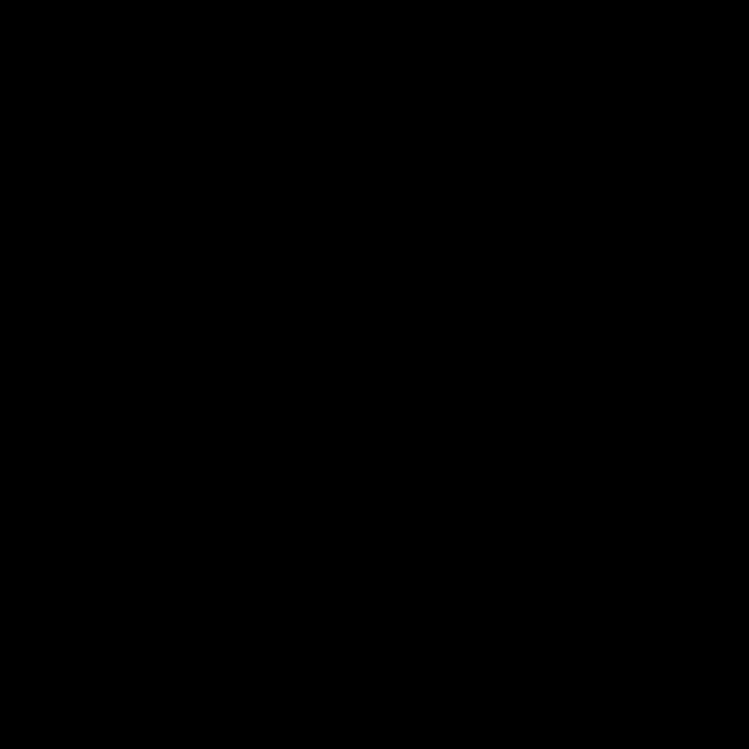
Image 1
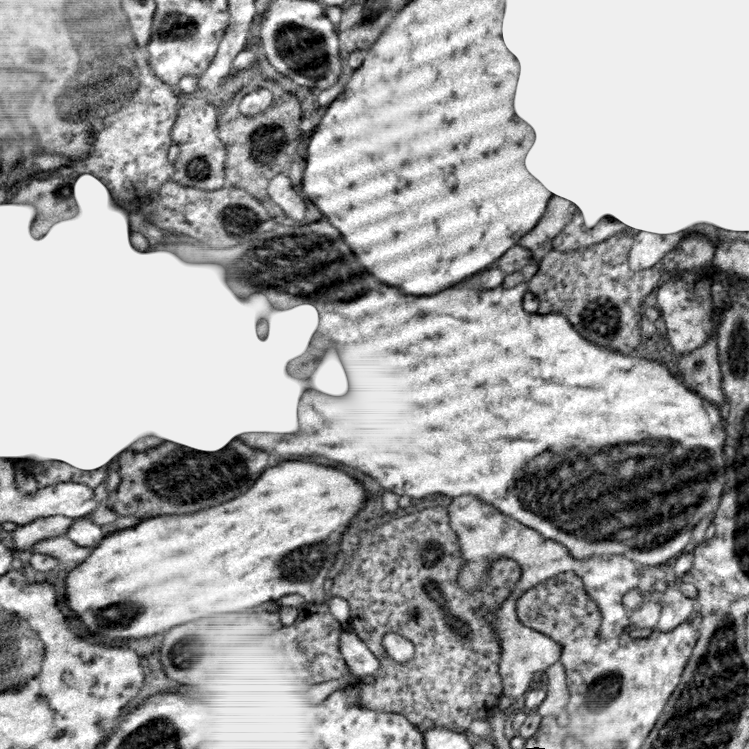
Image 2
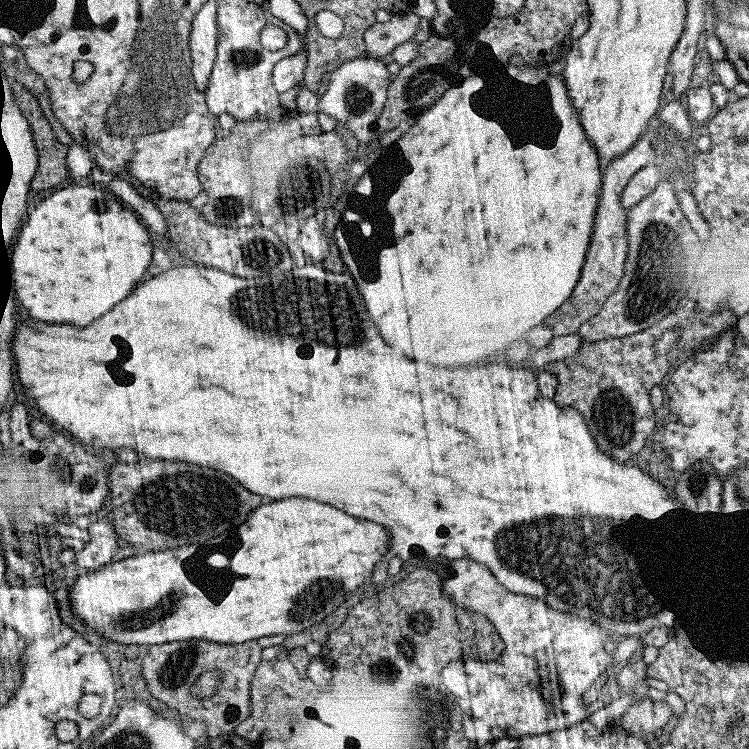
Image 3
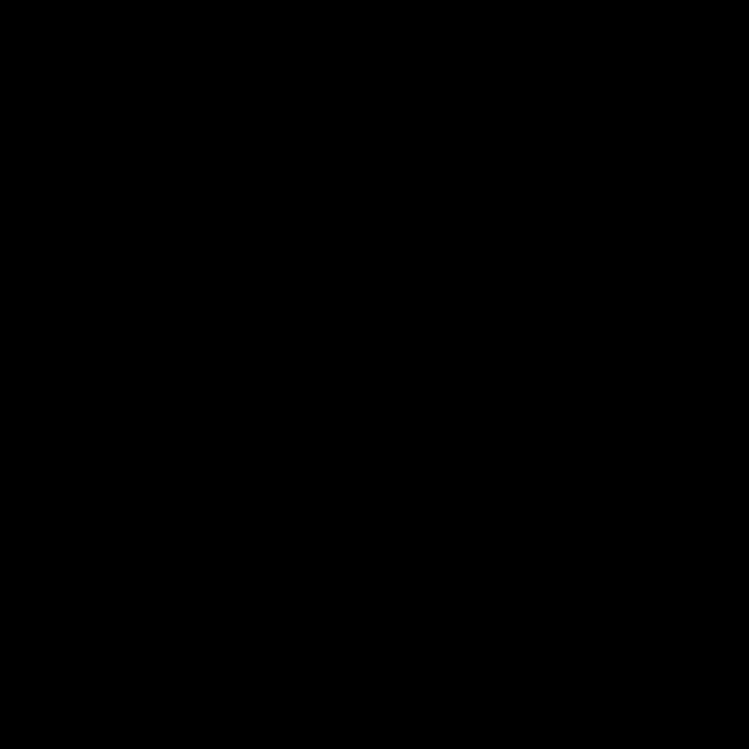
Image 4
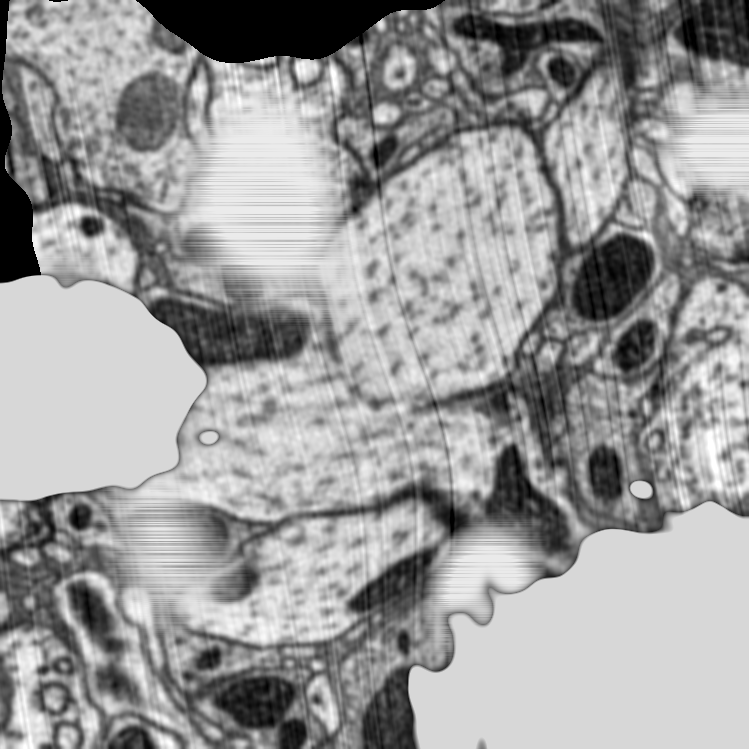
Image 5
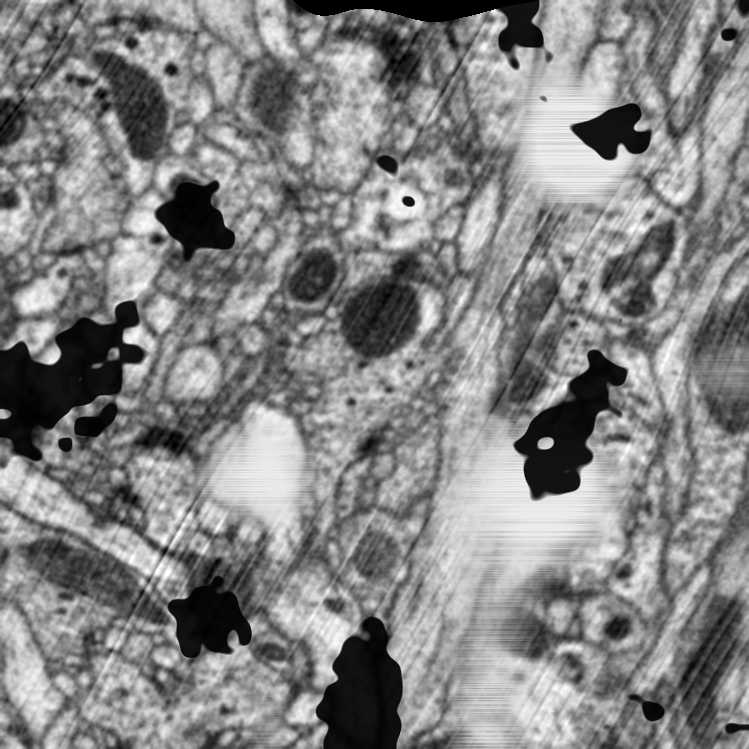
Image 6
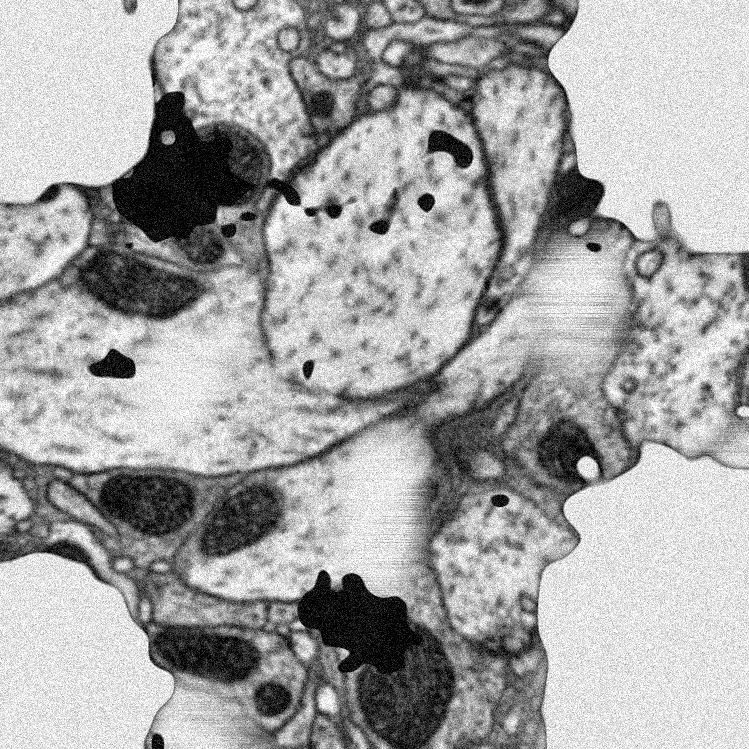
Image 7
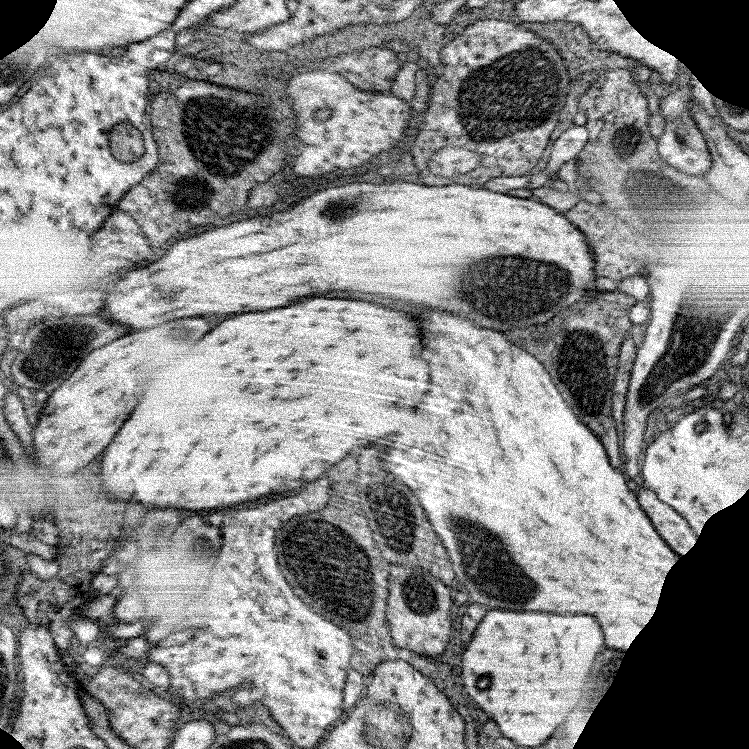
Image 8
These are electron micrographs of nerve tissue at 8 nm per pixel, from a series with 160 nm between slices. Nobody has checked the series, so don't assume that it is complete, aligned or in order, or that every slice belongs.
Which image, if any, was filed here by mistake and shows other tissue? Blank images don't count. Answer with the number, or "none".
6

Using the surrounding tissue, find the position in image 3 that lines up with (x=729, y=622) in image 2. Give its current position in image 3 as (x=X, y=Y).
(x=700, y=722)

